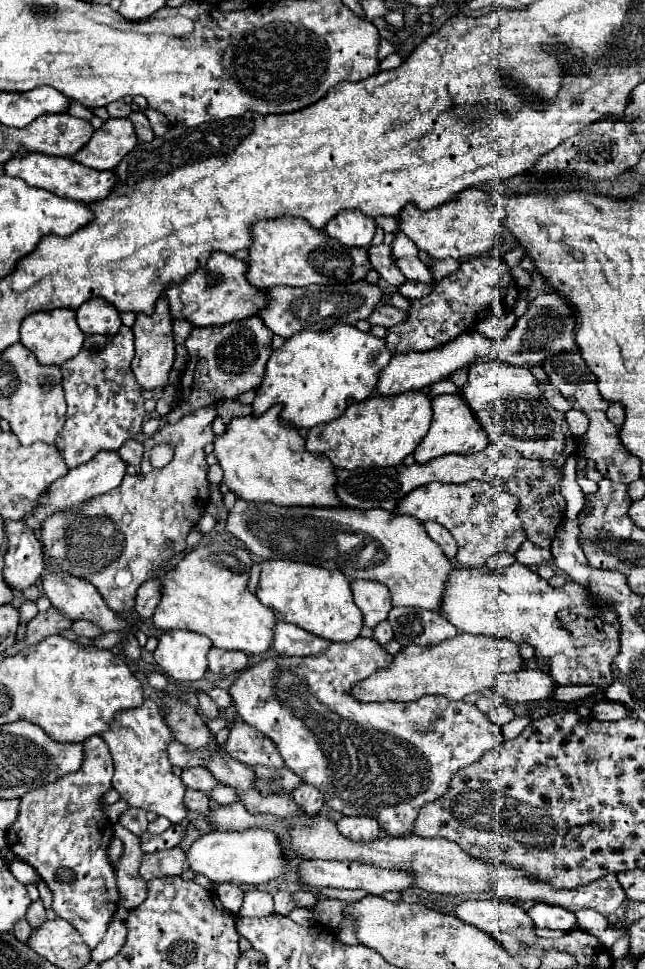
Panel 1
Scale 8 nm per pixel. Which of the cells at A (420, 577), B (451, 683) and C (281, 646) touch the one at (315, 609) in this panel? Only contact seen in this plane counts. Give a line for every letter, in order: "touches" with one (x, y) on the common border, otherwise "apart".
A: touches (311, 564)
B: apart
C: touches (305, 629)

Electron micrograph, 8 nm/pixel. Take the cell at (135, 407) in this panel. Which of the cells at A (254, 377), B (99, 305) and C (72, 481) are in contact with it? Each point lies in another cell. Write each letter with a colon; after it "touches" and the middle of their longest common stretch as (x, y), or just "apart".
A: apart
B: touches (103, 335)
C: touches (93, 457)

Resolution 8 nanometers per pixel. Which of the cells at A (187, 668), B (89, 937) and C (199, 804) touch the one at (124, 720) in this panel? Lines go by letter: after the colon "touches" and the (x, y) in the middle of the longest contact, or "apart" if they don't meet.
A: apart
B: touches (111, 758)
C: touches (184, 801)

